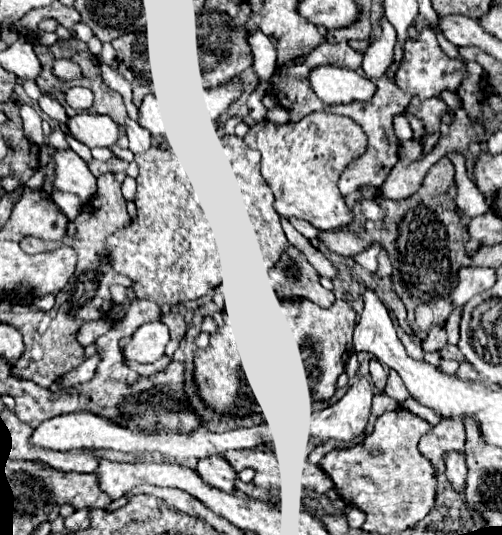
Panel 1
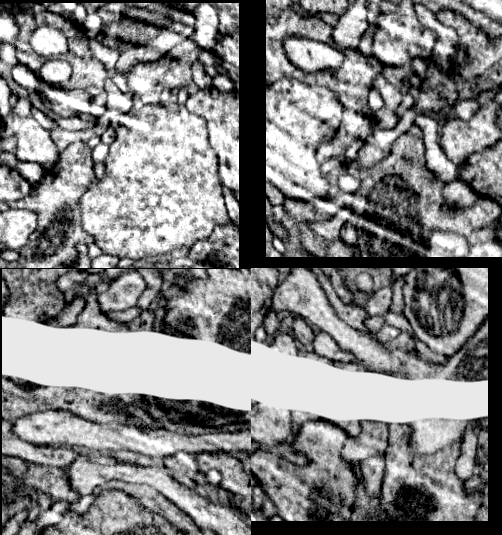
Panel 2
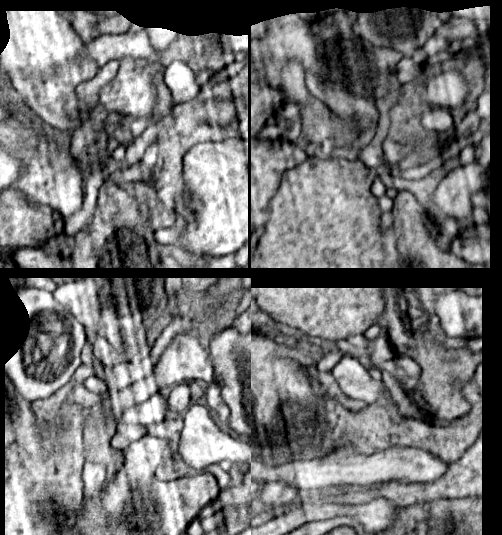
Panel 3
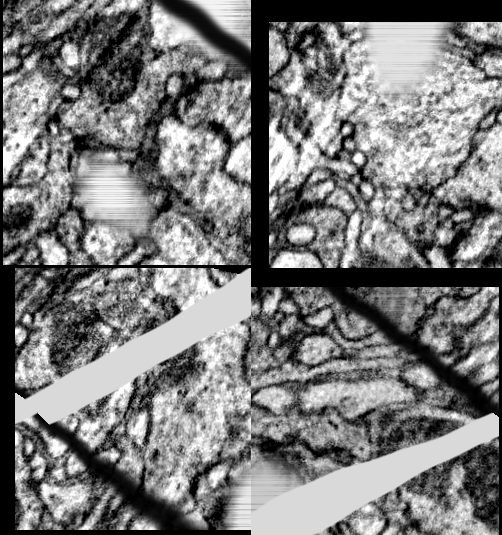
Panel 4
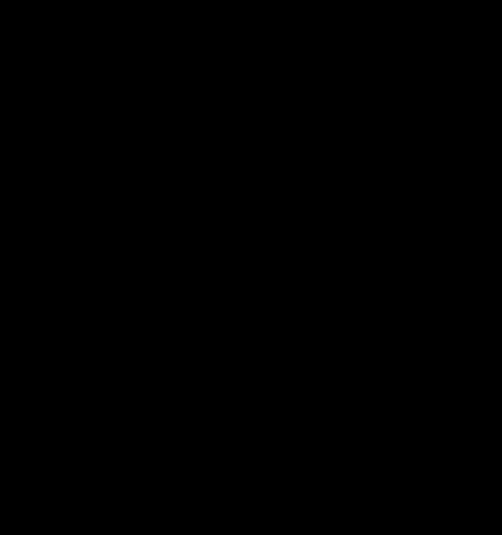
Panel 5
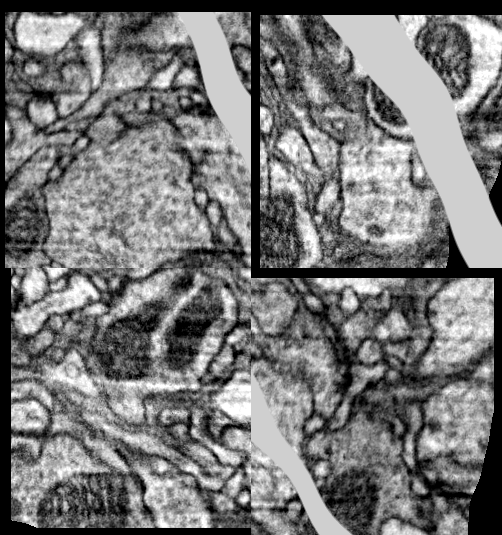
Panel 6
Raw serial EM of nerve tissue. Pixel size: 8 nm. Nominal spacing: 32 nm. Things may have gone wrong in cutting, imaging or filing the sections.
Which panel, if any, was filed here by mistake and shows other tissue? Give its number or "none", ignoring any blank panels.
none

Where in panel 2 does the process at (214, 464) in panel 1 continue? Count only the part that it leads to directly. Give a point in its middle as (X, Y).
(181, 467)

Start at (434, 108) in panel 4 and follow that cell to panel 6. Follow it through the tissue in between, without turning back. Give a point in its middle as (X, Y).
(120, 214)

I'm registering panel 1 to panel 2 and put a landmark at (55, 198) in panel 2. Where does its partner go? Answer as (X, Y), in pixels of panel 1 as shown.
(92, 235)

